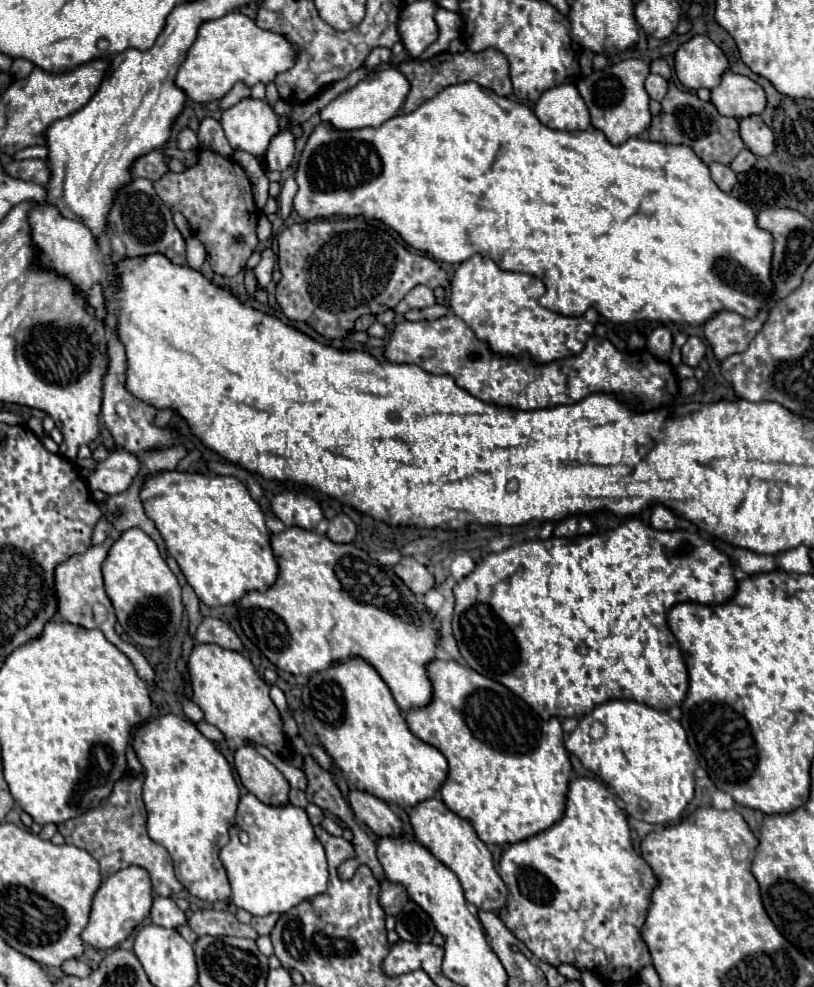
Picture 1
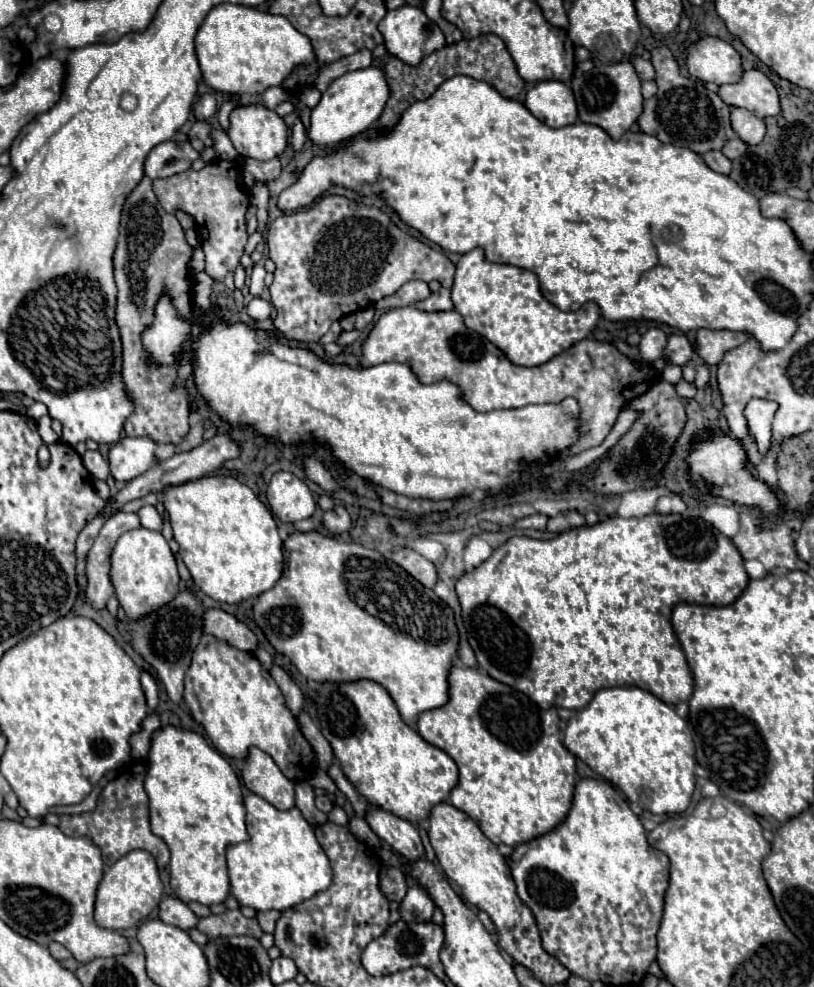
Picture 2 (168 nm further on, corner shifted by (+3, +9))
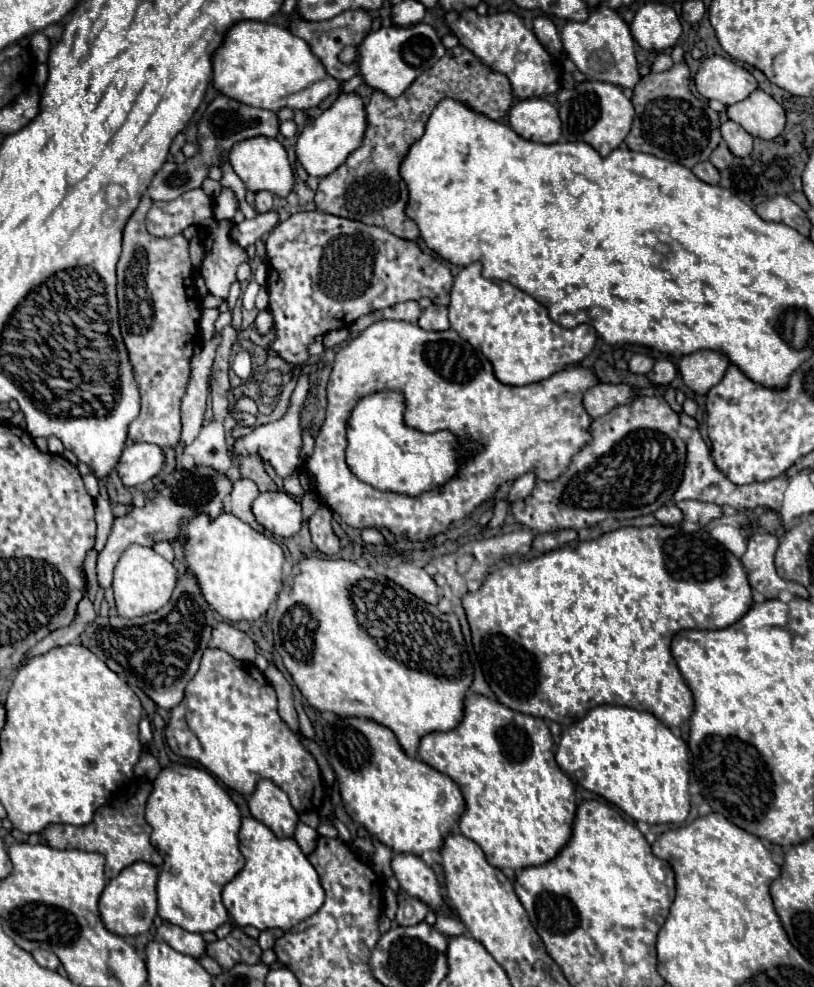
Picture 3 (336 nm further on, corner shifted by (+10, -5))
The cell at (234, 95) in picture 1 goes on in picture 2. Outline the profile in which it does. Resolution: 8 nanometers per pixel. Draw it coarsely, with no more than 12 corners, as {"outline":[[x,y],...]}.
{"outline":[[203,94],[195,104],[195,118],[207,120],[217,110],[213,94]]}

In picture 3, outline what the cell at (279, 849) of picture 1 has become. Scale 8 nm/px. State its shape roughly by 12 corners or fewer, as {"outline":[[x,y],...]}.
{"outline":[[252,816],[222,890],[236,924],[290,930],[324,904],[296,840]]}

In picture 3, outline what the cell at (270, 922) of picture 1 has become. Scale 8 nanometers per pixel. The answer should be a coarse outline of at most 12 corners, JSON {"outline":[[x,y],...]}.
{"outline":[[264,930],[258,938],[260,948],[268,950],[282,936],[282,930]]}

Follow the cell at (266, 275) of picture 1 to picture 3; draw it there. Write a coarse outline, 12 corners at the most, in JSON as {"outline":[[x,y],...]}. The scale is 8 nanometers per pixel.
{"outline":[[250,280],[244,294],[246,310],[254,310],[256,298],[260,286],[256,280]]}

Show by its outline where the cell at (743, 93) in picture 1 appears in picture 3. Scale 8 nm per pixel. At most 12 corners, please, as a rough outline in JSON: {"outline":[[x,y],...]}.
{"outline":[[762,90],[728,106],[728,118],[764,140],[780,136],[786,112]]}

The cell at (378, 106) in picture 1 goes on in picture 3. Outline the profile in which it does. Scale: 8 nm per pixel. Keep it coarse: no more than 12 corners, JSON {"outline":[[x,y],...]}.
{"outline":[[340,94],[300,132],[296,160],[324,178],[362,144],[366,112]]}

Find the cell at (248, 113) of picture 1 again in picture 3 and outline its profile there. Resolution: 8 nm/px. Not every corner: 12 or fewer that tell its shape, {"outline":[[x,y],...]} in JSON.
{"outline":[[274,138],[236,144],[230,164],[254,194],[286,198],[288,154]]}

